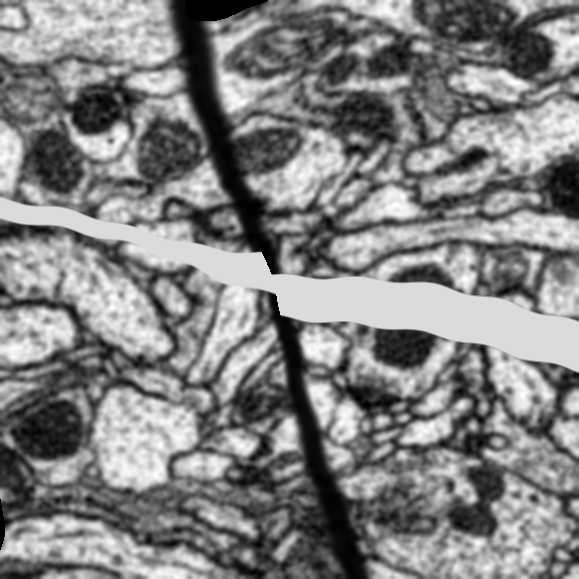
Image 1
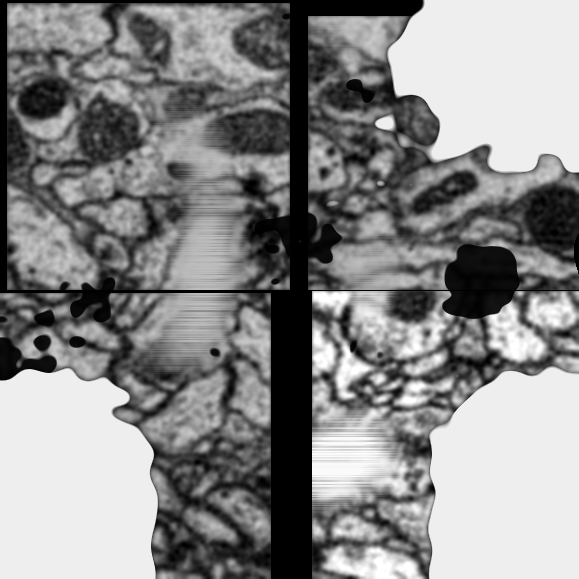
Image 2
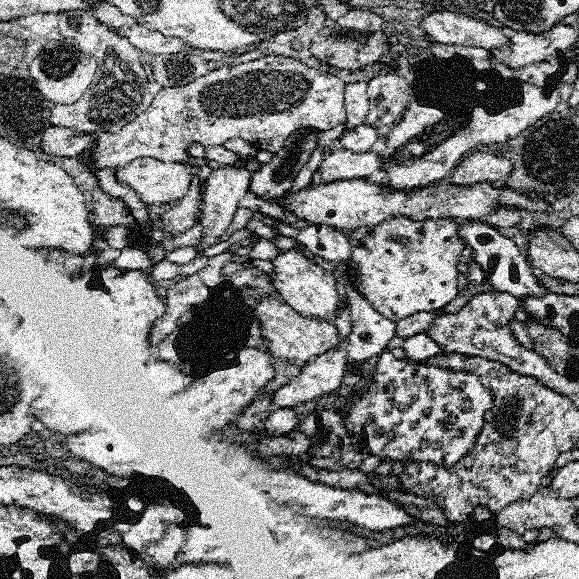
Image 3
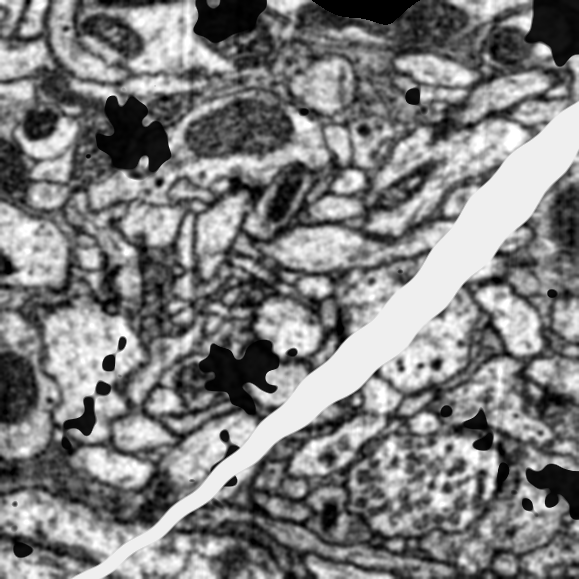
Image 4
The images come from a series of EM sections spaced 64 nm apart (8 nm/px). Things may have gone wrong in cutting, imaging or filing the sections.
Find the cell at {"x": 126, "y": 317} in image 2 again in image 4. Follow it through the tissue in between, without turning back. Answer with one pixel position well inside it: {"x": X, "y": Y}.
{"x": 215, "y": 229}

